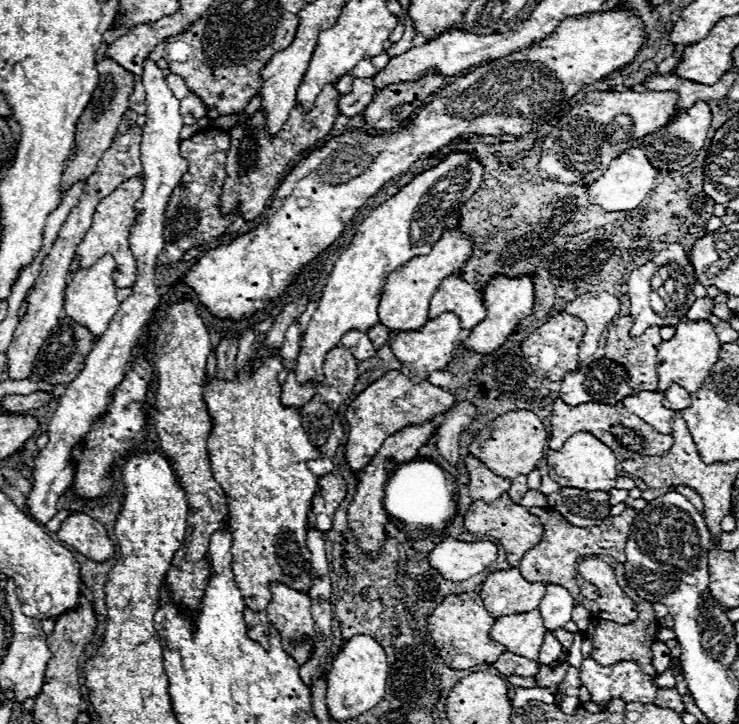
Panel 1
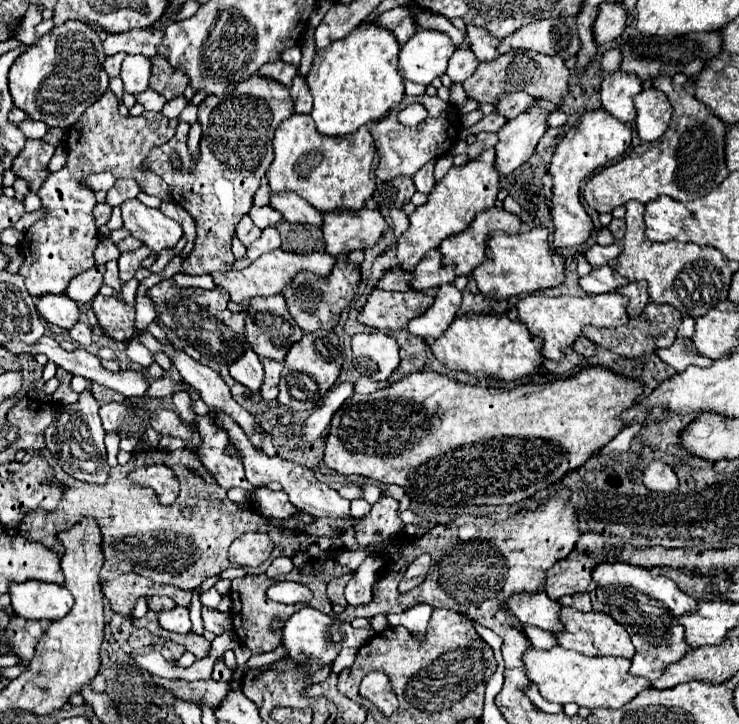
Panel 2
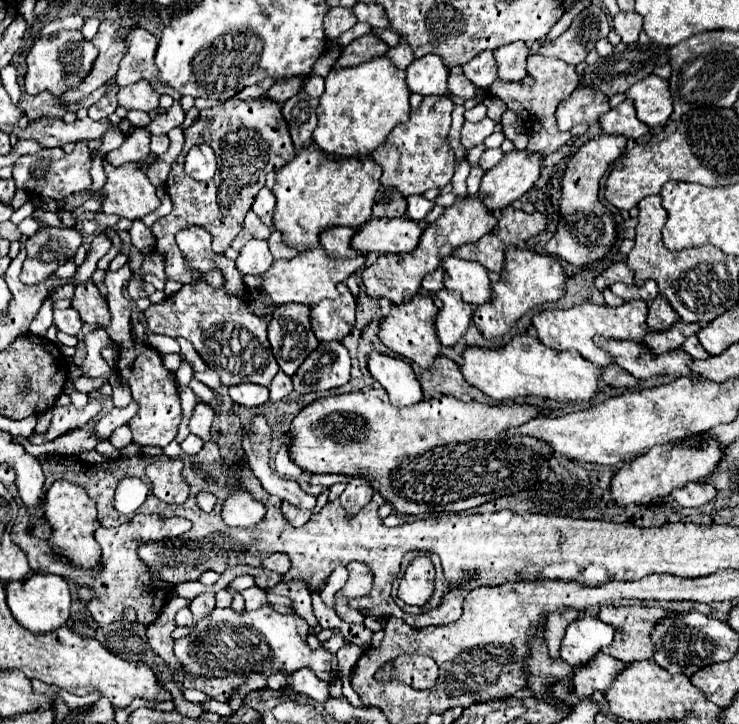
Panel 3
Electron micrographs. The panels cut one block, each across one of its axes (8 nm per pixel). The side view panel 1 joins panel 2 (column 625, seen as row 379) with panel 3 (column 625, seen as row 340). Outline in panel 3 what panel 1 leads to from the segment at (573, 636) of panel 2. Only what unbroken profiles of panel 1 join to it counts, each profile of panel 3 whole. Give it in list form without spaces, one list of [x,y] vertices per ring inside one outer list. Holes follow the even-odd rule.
[[[602,606],[598,612],[598,620],[616,628],[612,644],[602,652],[622,662],[650,660],[652,658],[650,632],[656,626],[656,622],[668,614],[670,612],[664,608]]]

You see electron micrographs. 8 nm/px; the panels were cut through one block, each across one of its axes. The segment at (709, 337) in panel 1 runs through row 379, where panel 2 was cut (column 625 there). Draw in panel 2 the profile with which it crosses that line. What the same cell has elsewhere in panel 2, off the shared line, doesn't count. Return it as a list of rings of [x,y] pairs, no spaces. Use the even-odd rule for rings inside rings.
[[[554,646],[550,650],[528,648],[524,656],[526,676],[538,686],[540,694],[548,702],[568,704],[576,702],[578,706],[594,708],[622,708],[630,700],[634,700],[642,690],[652,688],[650,680],[642,676],[630,674],[630,660],[616,656],[584,656],[562,646]]]

